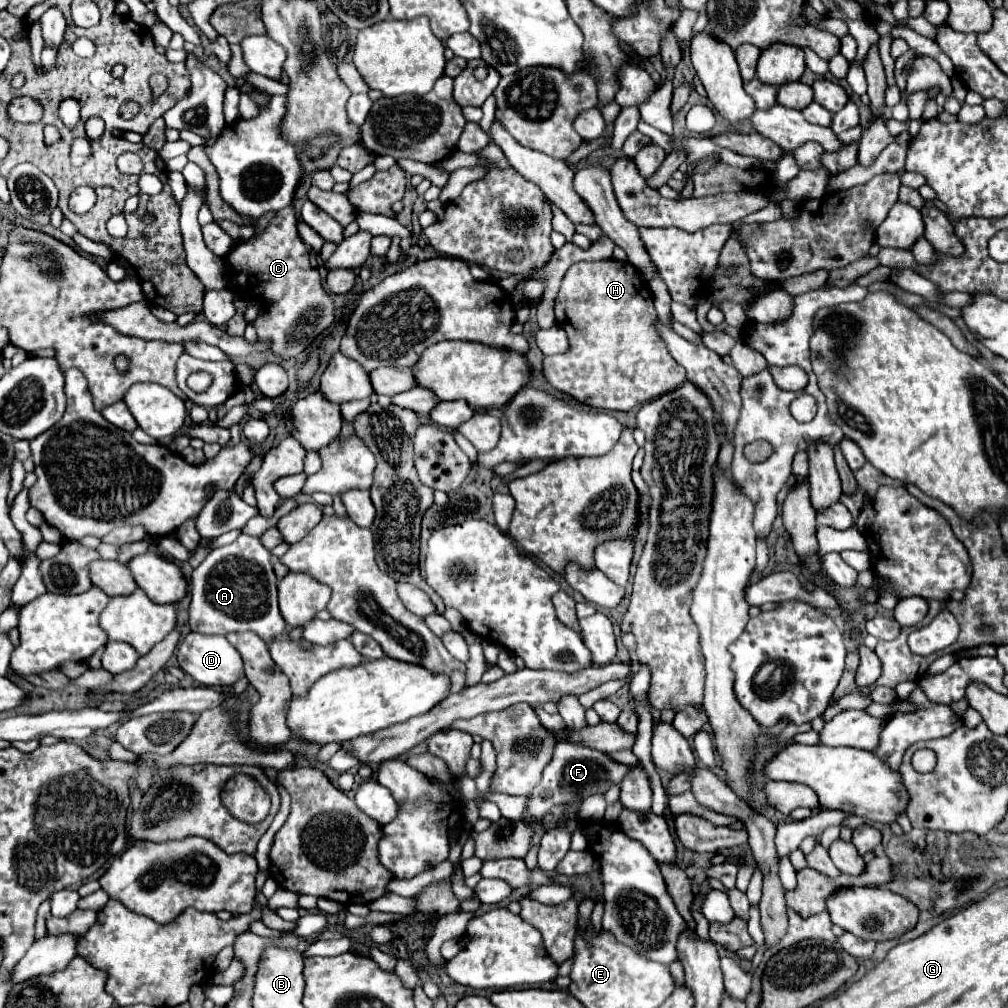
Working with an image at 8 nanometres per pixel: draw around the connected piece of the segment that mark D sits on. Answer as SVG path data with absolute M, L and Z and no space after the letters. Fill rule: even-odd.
M190 631L178 645L178 663L184 673L192 675L198 683L208 687L228 687L244 675L244 661L240 653L222 635L202 635Z

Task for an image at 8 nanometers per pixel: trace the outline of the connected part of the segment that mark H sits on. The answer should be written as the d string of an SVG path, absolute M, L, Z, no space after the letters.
M580 261L574 263L564 279L556 297L556 321L568 333L570 351L544 359L544 377L556 389L588 403L594 409L630 411L646 401L674 391L686 381L686 371L670 357L666 345L658 337L654 325L656 311L652 295L640 271L628 261Z

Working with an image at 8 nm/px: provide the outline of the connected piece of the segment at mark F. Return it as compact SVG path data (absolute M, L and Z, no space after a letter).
M558 741L554 747L552 761L542 771L540 783L532 789L526 801L526 811L534 821L542 821L554 805L572 803L578 799L586 799L594 793L606 793L612 783L620 783L626 775L628 767L612 761L606 753L600 753L590 747L582 747L570 741Z

